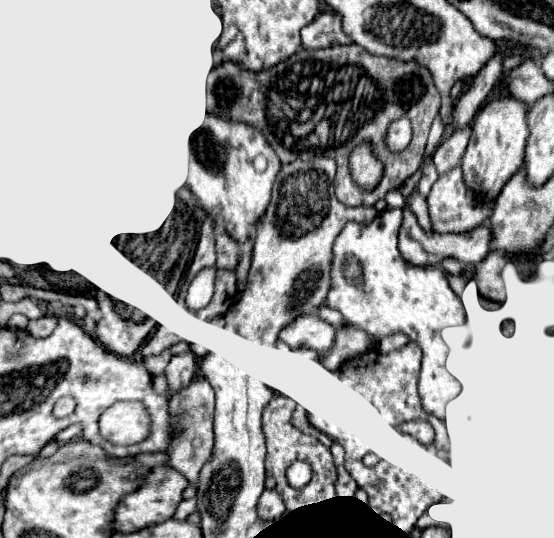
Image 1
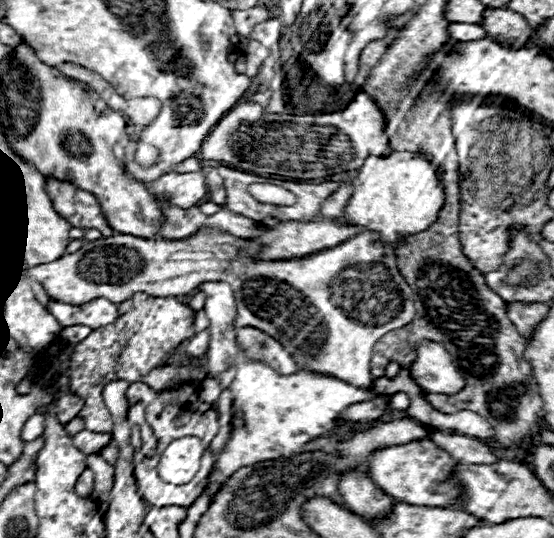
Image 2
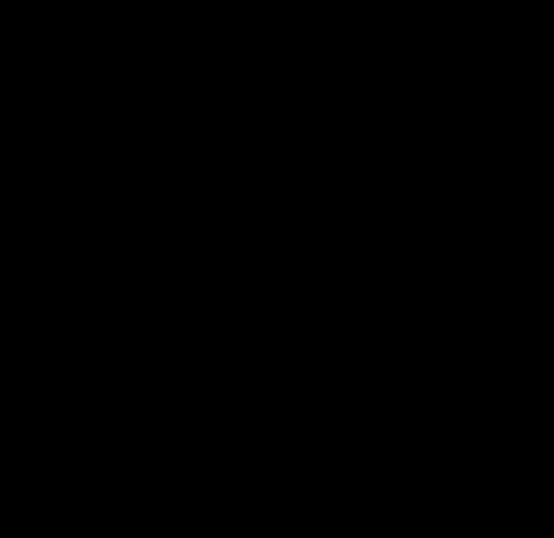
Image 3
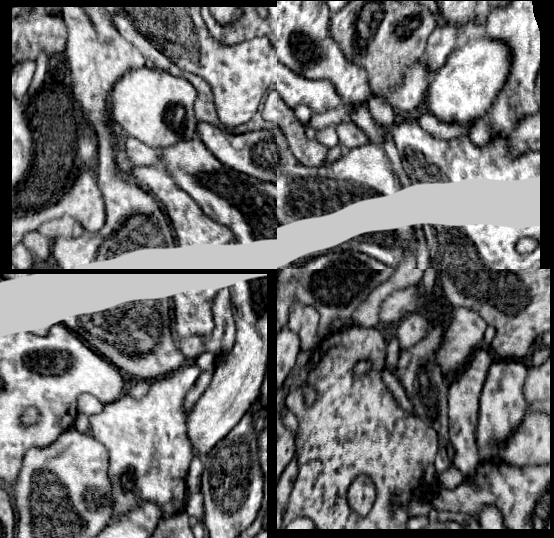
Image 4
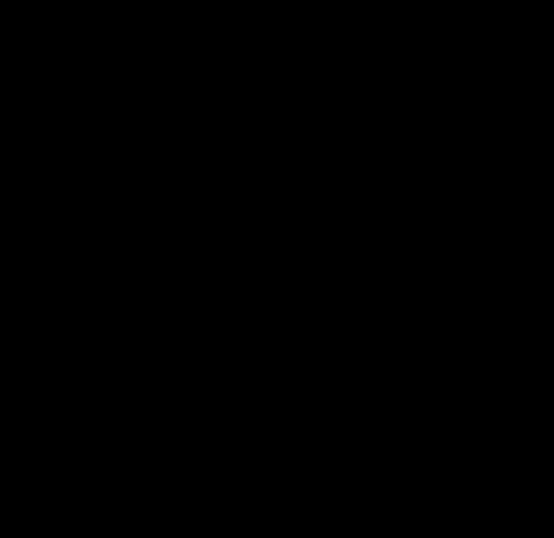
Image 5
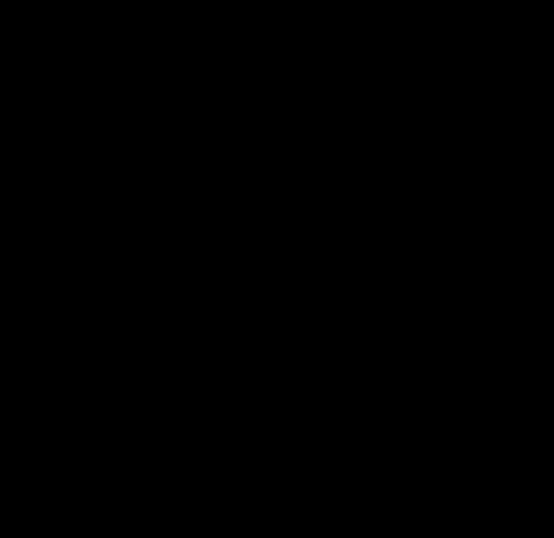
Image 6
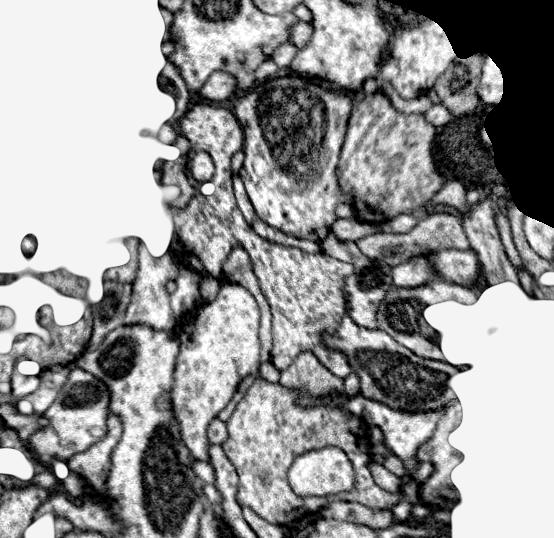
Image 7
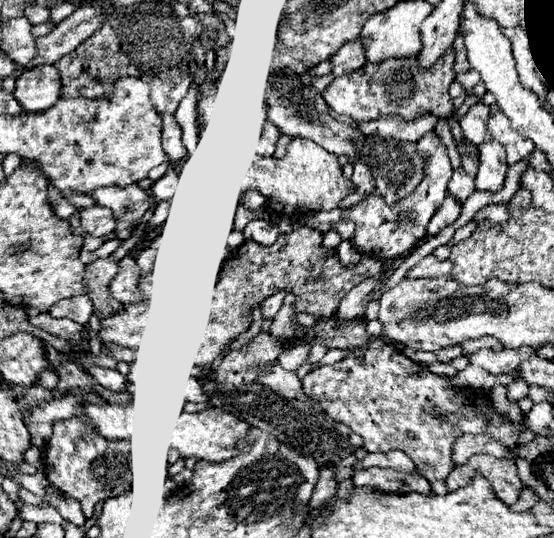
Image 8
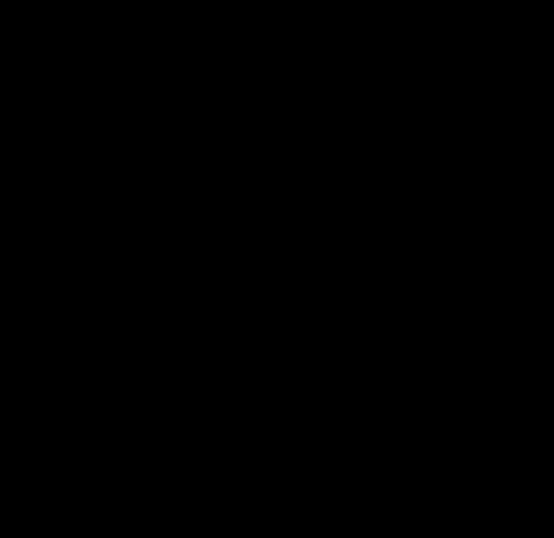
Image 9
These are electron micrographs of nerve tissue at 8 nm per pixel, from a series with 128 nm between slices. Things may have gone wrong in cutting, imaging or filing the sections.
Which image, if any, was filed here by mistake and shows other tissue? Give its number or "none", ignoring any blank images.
8

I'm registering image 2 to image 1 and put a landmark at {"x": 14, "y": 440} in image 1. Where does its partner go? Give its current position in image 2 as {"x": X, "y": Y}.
{"x": 117, "y": 63}

